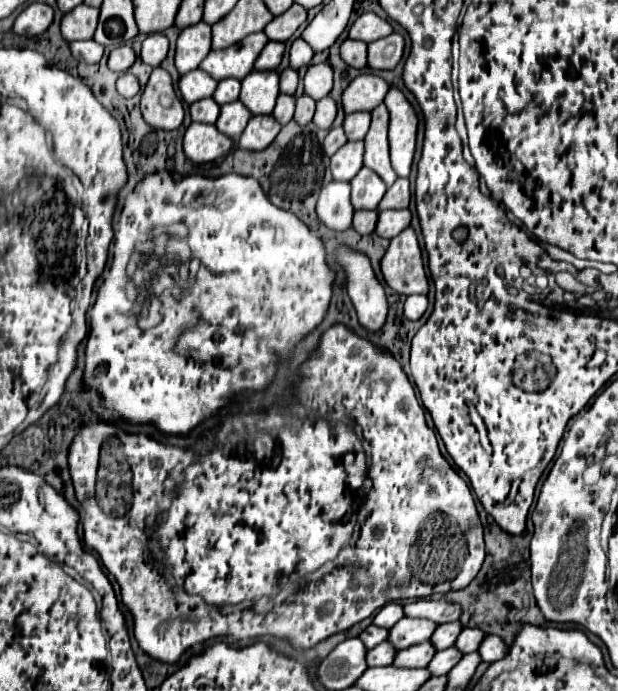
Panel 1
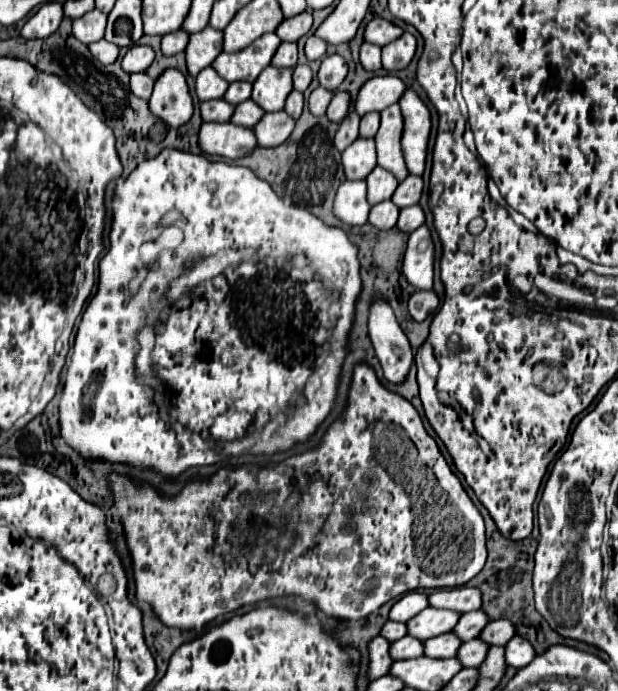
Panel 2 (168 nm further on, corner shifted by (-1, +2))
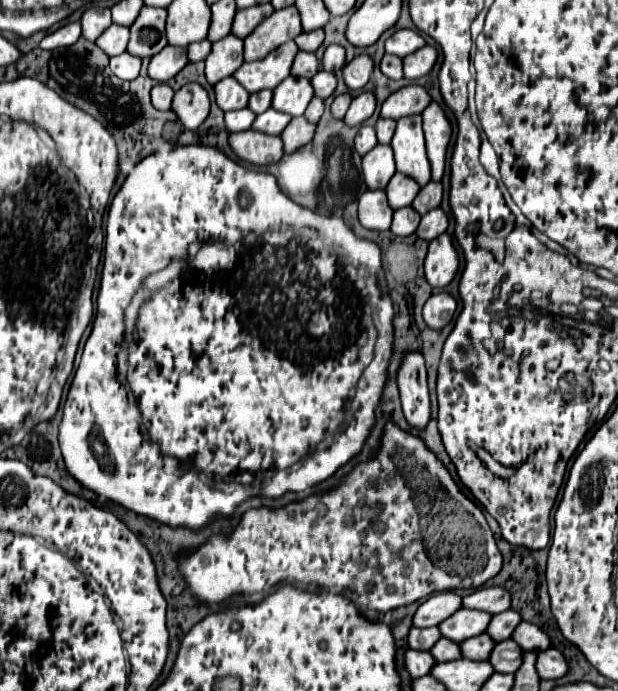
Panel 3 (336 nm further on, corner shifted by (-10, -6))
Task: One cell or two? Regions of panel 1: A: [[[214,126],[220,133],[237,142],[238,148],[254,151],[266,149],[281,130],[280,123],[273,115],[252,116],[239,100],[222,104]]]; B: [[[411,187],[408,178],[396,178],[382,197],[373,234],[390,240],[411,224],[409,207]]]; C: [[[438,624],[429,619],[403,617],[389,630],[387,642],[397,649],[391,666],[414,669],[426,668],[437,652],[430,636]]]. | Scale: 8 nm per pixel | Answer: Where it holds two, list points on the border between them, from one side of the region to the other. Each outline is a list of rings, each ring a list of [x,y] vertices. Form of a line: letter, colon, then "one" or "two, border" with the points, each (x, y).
A: two, border (253, 116), (245, 124), (241, 134), (236, 139), (237, 141)
B: two, border (407, 208), (393, 209), (379, 210)
C: two, border (429, 640), (413, 644), (397, 650)

